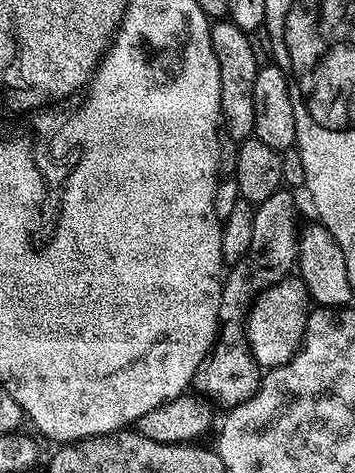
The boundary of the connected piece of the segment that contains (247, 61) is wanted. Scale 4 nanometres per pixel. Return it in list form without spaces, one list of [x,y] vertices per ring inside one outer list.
[[[217,18],[212,21],[209,33],[215,58],[219,62],[219,102],[223,132],[238,142],[253,136],[255,126],[255,74],[259,67],[257,52],[253,49],[250,33],[235,26],[228,18]]]

